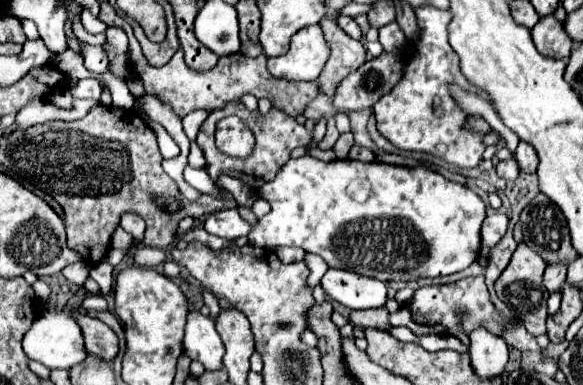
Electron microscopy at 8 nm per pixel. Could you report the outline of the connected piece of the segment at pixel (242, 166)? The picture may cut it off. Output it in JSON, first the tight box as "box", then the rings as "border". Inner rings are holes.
{"box":[196,102,312,190],"border":[[[230,102],[228,106],[224,106],[224,108],[212,112],[212,114],[202,122],[196,142],[198,142],[198,146],[204,150],[204,156],[206,156],[206,160],[208,160],[206,170],[208,170],[208,174],[210,174],[212,180],[216,180],[218,174],[226,172],[226,174],[230,174],[230,176],[234,176],[234,178],[240,178],[240,180],[242,180],[244,184],[248,184],[250,188],[258,190],[262,184],[270,182],[270,180],[278,174],[280,166],[282,166],[284,162],[288,162],[290,152],[292,152],[294,148],[298,148],[298,146],[310,146],[310,144],[312,144],[312,132],[308,132],[302,124],[296,122],[296,118],[284,114],[282,110],[274,110],[274,108],[272,108],[268,114],[260,114],[258,110],[248,110],[248,108],[246,108],[244,104],[240,104],[240,102]],[[232,114],[238,116],[238,118],[242,118],[244,122],[248,122],[250,130],[252,130],[254,136],[256,136],[256,148],[254,148],[254,152],[252,152],[248,158],[230,158],[230,156],[222,154],[220,150],[216,150],[216,124],[220,118],[226,118],[226,116],[232,116]]]}

